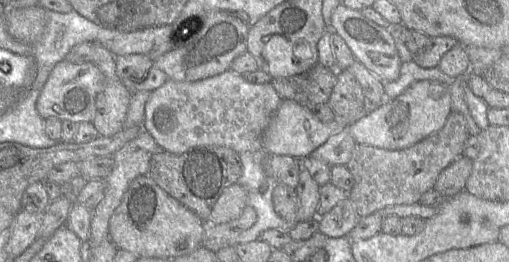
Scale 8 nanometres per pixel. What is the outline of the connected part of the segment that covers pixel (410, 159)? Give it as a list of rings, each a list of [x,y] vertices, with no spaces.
[[[452,111],[439,131],[410,147],[388,150],[370,145],[356,144],[346,167],[354,180],[353,187],[347,197],[353,202],[358,216],[361,218],[389,206],[418,203],[423,193],[434,188],[441,171],[462,155],[464,144],[468,137],[469,132],[464,116],[457,111]]]

